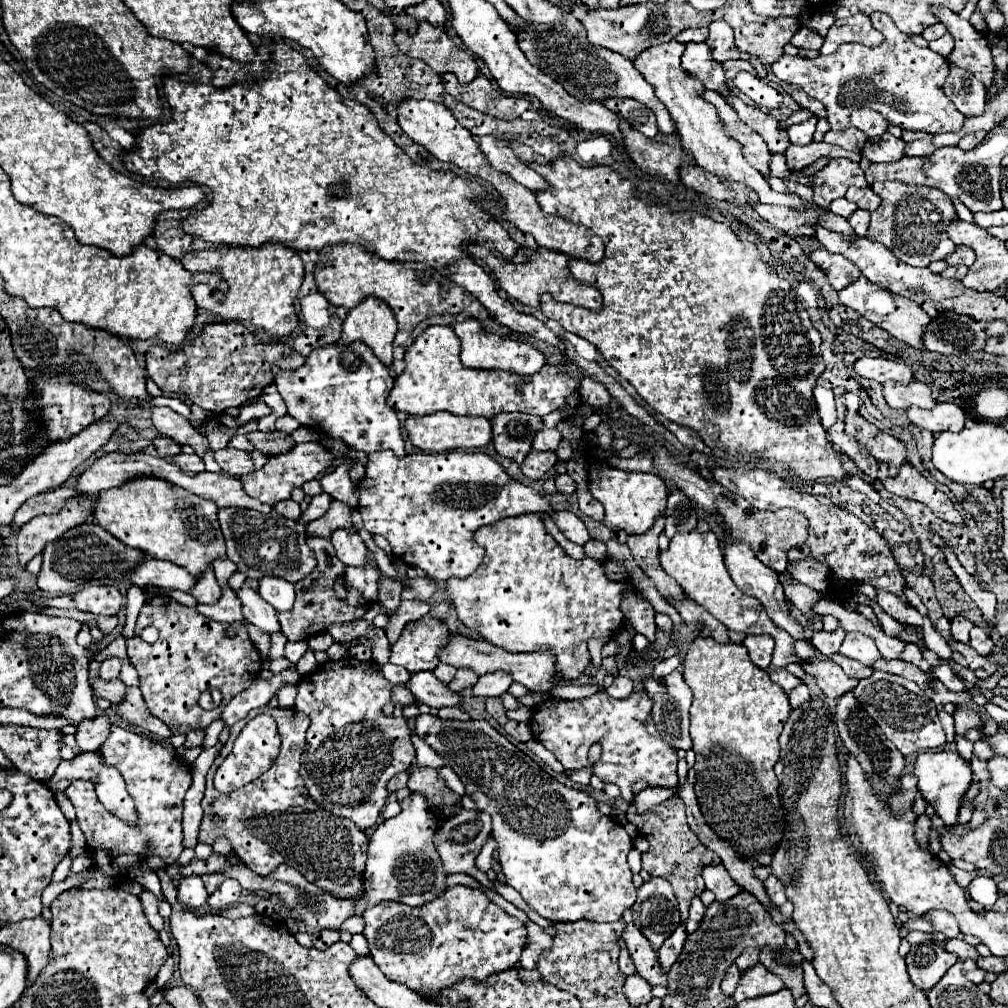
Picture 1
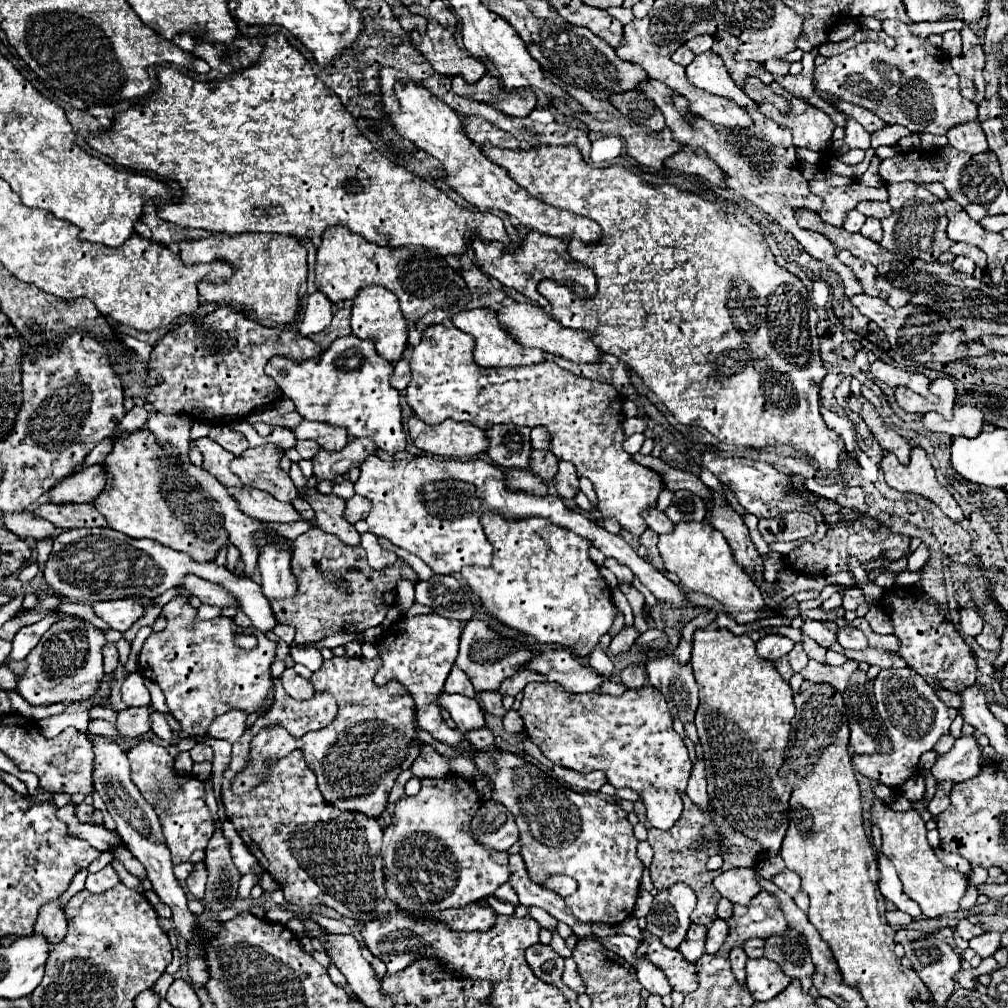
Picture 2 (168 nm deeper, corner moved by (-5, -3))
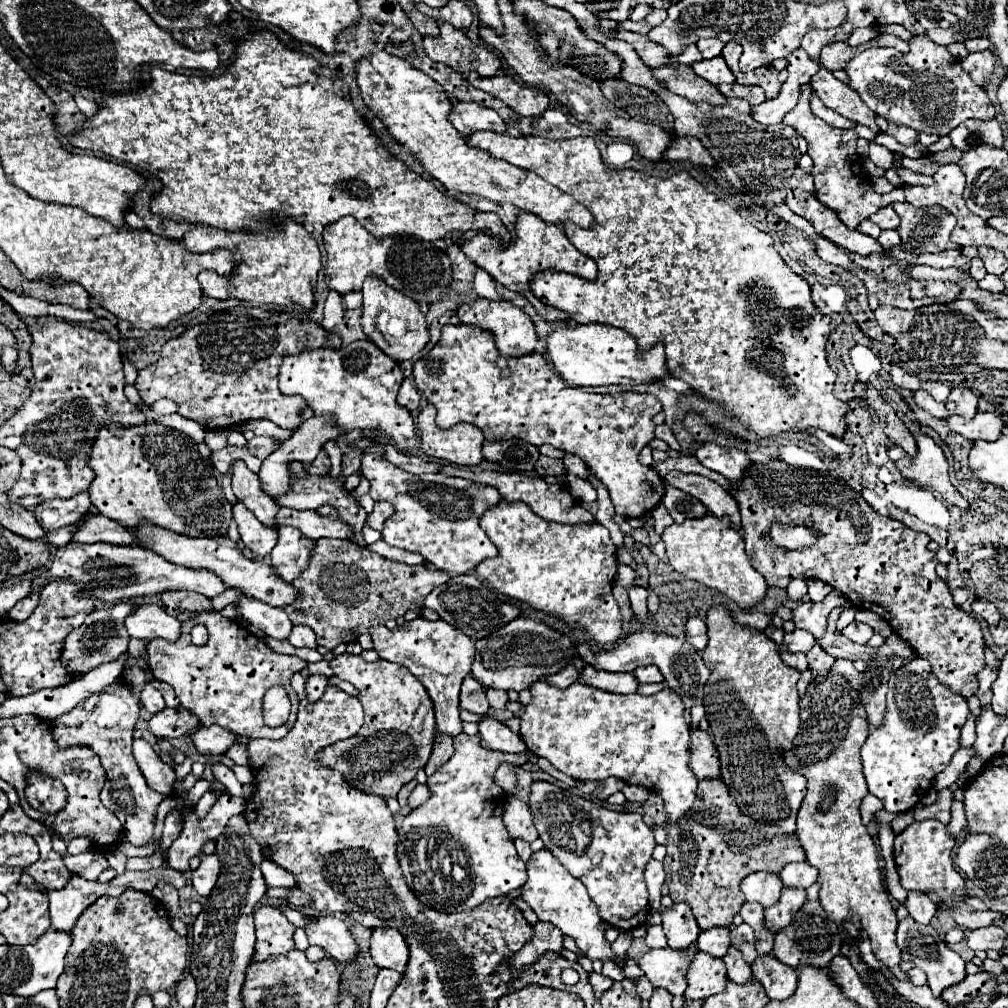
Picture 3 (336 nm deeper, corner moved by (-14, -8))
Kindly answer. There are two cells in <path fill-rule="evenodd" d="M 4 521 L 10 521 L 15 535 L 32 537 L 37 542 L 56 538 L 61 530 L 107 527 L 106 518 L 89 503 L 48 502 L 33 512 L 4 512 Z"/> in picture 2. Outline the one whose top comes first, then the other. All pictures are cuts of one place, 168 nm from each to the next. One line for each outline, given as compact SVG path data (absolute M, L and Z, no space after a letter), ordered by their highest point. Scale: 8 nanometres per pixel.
M44 503L33 514L40 519L50 521L61 530L76 528L107 527L104 516L89 503Z
M30 510L4 512L4 521L10 521L10 529L15 535L21 538L32 537L37 542L56 538L61 532L59 527L55 527L50 521L37 518Z

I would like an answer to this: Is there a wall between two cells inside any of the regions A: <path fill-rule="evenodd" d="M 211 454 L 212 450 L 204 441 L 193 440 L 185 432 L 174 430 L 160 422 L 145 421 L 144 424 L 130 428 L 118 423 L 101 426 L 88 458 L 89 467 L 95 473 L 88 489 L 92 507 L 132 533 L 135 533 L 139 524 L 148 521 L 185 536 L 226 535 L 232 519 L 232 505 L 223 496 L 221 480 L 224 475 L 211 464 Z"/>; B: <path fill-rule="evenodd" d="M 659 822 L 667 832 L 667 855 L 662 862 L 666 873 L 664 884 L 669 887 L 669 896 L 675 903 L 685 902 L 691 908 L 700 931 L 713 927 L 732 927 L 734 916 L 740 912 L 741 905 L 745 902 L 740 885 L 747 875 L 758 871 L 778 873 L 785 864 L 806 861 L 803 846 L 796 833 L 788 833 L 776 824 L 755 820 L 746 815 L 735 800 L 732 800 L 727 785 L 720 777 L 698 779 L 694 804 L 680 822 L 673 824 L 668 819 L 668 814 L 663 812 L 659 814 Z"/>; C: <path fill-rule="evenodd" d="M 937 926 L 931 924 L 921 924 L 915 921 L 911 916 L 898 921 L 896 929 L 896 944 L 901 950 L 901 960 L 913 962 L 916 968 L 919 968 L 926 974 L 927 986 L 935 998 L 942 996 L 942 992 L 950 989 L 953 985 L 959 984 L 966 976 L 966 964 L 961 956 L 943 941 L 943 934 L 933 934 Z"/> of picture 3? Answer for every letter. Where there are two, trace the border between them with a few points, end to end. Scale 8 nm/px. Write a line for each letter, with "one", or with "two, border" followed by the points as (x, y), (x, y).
A: one
B: one
C: one

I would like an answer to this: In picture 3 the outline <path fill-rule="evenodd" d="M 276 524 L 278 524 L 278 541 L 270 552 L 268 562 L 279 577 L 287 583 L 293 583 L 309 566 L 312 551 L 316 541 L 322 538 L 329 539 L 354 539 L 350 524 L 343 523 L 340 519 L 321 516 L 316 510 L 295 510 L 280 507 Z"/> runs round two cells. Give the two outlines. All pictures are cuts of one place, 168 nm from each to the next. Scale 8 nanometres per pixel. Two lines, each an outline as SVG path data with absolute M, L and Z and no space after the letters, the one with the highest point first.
M280 507L276 524L291 526L299 529L304 536L317 541L322 538L329 539L354 539L350 524L343 523L340 519L321 516L316 510L295 510Z
M280 526L277 533L278 541L270 552L268 562L279 577L293 583L308 568L316 541L291 526Z

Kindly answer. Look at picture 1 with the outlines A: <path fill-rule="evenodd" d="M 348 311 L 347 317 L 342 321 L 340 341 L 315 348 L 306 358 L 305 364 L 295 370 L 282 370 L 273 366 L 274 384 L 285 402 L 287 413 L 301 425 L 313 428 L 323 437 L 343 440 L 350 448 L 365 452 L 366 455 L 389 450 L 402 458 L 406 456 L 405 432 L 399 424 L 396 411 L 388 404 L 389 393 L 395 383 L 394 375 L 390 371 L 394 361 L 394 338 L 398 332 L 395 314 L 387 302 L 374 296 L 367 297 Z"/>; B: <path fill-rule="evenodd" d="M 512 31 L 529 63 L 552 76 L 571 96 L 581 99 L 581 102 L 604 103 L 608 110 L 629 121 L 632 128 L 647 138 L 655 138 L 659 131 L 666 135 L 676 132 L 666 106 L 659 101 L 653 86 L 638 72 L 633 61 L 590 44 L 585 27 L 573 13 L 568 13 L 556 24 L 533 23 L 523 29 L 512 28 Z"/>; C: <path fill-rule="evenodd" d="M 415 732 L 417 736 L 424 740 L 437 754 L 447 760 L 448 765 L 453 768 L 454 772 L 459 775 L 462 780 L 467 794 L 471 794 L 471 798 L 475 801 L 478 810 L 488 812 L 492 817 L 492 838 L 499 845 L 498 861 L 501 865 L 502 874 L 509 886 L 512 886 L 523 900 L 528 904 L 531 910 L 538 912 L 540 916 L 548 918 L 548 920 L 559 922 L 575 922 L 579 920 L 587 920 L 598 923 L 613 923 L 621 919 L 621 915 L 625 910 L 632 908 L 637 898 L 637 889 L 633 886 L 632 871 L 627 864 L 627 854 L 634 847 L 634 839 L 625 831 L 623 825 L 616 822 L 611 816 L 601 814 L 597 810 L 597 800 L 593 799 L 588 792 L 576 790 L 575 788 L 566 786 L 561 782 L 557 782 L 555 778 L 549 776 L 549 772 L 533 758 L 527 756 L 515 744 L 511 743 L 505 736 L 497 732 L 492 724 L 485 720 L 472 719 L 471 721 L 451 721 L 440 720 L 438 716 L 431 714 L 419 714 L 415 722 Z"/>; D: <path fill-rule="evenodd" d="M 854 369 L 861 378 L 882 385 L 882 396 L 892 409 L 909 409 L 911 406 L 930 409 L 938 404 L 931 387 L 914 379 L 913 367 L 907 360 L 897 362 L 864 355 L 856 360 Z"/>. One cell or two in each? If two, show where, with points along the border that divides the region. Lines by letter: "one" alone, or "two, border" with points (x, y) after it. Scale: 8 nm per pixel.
A: two, border (340, 341), (343, 343), (349, 343), (357, 339), (362, 341), (389, 368)
B: two, border (604, 103), (610, 97), (618, 96), (637, 99), (652, 111), (659, 130)
C: one
D: two, border (914, 379), (907, 383), (887, 380), (882, 385)

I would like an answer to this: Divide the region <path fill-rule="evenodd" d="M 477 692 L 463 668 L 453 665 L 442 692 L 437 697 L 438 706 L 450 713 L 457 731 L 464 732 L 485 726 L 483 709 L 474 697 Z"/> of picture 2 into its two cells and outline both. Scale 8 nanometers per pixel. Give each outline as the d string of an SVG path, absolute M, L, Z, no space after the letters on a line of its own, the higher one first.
M454 664L452 670L450 670L443 690L446 691L446 693L462 694L471 698L474 698L477 694L468 675L464 673L463 668L457 667L456 664Z
M442 690L437 697L438 706L450 713L457 731L464 732L485 726L483 709L474 698L462 694L450 694Z

